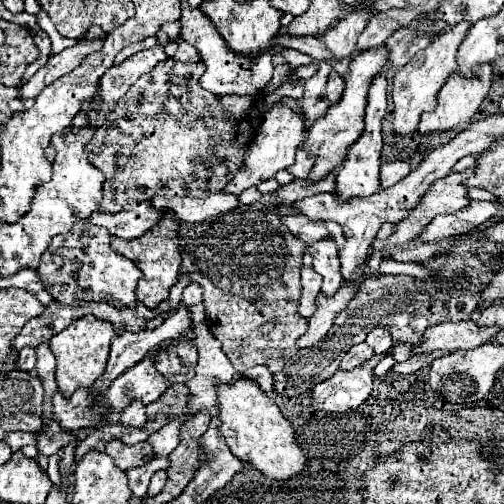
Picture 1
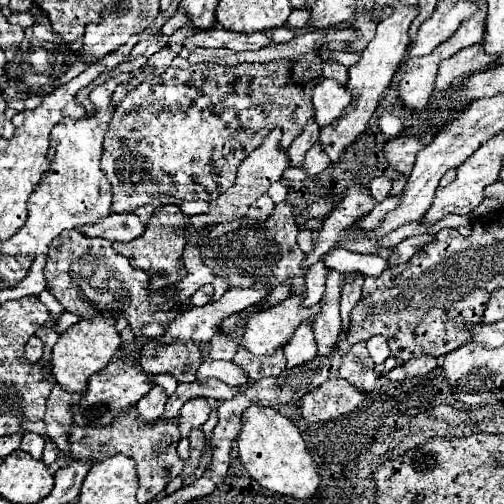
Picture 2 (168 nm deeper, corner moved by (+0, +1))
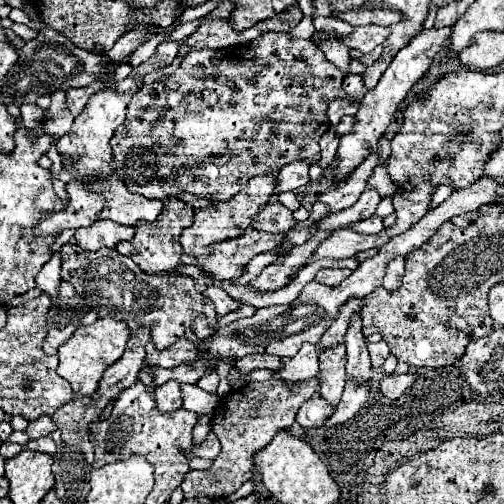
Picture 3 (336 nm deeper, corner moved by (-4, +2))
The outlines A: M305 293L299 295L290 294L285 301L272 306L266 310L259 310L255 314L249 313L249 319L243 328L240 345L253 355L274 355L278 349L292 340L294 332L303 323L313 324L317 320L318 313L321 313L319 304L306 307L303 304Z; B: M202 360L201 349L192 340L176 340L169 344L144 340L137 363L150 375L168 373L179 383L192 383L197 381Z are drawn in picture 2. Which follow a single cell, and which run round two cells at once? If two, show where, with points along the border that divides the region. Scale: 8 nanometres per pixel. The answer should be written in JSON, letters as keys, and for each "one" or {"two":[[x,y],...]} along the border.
{"A":"one","B":"one"}

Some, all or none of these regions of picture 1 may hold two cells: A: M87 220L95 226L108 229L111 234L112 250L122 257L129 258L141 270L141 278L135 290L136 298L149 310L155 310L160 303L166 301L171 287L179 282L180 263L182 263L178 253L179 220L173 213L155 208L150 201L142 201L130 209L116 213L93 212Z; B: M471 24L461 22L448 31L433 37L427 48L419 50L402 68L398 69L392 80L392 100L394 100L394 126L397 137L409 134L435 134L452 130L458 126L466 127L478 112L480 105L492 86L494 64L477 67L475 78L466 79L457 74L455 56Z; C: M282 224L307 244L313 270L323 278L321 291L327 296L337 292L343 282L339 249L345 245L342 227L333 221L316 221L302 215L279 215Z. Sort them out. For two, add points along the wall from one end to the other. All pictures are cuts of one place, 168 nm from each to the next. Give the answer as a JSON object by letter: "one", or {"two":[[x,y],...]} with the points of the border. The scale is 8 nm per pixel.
{"A":{"two":[[166,210],[159,220],[137,237],[131,239],[123,239],[117,236],[111,237]]},"B":{"two":[[456,72],[437,92],[437,104],[420,116],[417,132]]},"C":{"two":[[308,245],[320,238],[330,236],[338,249]]}}

